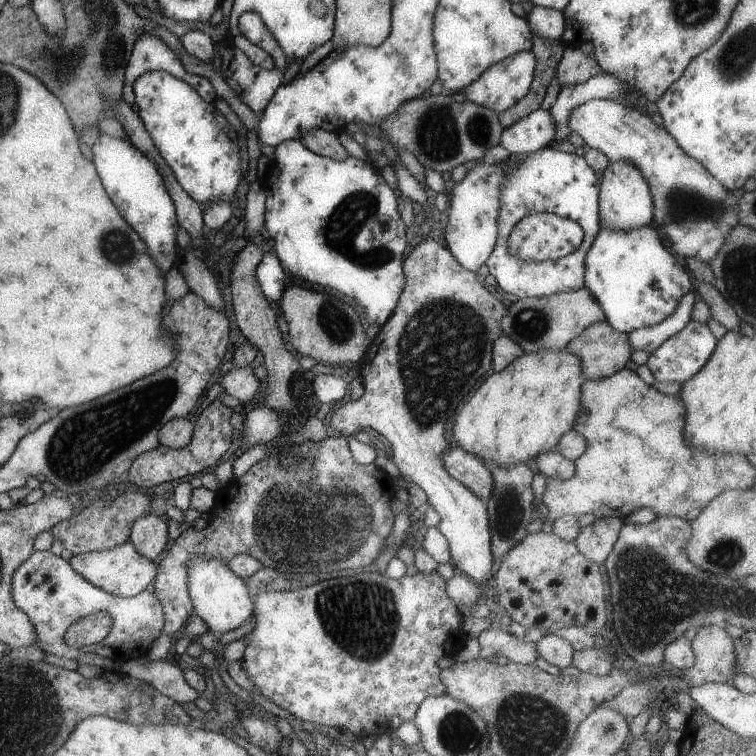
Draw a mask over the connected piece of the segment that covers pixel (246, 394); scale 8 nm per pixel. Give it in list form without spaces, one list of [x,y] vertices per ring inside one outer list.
[[[236,367],[227,372],[220,385],[224,392],[237,398],[243,408],[257,400],[260,393],[260,380],[250,367]]]

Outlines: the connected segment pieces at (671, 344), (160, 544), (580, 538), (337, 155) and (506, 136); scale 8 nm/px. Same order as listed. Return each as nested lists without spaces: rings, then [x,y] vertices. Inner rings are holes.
[[[691,319],[680,332],[665,340],[654,352],[650,353],[647,365],[655,380],[660,382],[678,382],[682,385],[702,370],[702,367],[712,356],[717,344],[718,340],[710,331],[707,323],[698,323],[698,321]]]
[[[157,509],[134,521],[129,536],[135,549],[148,560],[154,561],[168,544],[168,525],[160,518]]]
[[[602,517],[590,526],[582,527],[574,540],[578,550],[600,565],[608,558],[624,523],[619,518]]]
[[[313,128],[306,131],[300,140],[314,154],[328,157],[332,160],[343,161],[350,156],[346,148],[340,143],[338,134],[325,131],[321,128]]]
[[[538,109],[503,129],[500,145],[513,154],[530,154],[553,142],[555,122],[547,110]]]

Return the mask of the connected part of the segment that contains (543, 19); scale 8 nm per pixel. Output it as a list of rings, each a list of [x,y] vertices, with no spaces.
[[[535,5],[532,12],[522,15],[525,16],[532,32],[544,38],[559,40],[559,36],[565,31],[566,19],[558,9]]]

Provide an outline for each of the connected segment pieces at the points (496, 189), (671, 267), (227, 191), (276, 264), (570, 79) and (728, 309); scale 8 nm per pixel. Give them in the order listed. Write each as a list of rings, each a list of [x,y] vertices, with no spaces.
[[[506,161],[491,165],[478,164],[460,182],[455,182],[452,190],[447,193],[450,212],[447,233],[442,242],[466,270],[476,273],[494,250],[498,232],[499,196],[507,178],[506,172]]]
[[[652,224],[633,231],[602,229],[585,258],[585,286],[605,312],[605,320],[626,333],[662,322],[680,299],[692,290],[692,278],[684,264],[664,246]]]
[[[148,71],[141,74],[133,86],[138,116],[152,137],[162,158],[170,165],[182,188],[202,206],[216,201],[230,201],[240,184],[239,134],[213,103],[205,101],[186,81],[174,78],[164,71]]]
[[[264,252],[262,262],[257,268],[257,281],[264,296],[271,302],[280,300],[284,294],[286,285],[286,271],[281,260],[274,254]]]
[[[565,47],[563,57],[557,66],[555,77],[559,85],[577,85],[586,82],[590,77],[598,76],[602,72],[594,55],[584,54],[582,48]]]
[[[700,283],[698,290],[704,302],[708,304],[713,318],[725,326],[728,331],[740,331],[741,318],[716,287],[710,283]]]

